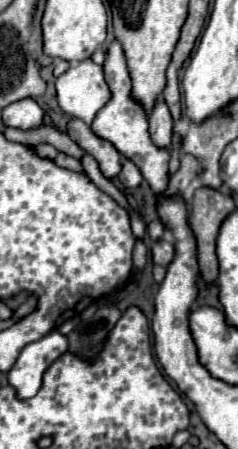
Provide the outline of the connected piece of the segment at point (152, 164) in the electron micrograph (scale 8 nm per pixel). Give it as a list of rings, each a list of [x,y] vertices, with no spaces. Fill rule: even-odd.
[[[114,40],[110,46],[108,46],[108,52],[106,52],[106,60],[102,64],[104,68],[104,80],[110,88],[110,100],[106,102],[106,106],[96,114],[96,118],[92,120],[90,128],[92,132],[102,138],[102,140],[108,140],[114,144],[114,148],[128,160],[132,160],[138,170],[142,172],[144,180],[150,184],[152,192],[156,194],[162,194],[166,184],[168,184],[168,158],[170,158],[170,152],[168,150],[162,150],[162,148],[156,148],[150,140],[150,134],[148,134],[148,118],[146,118],[146,112],[142,110],[140,104],[136,104],[132,98],[130,98],[130,90],[132,90],[132,80],[130,80],[130,74],[128,74],[128,68],[126,68],[126,58],[124,58],[124,52],[122,52],[122,46]]]

